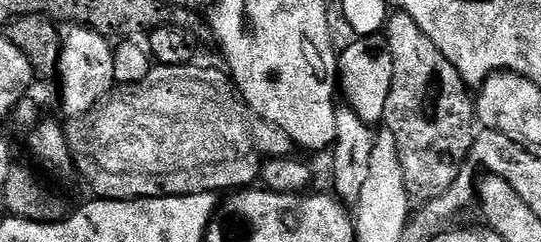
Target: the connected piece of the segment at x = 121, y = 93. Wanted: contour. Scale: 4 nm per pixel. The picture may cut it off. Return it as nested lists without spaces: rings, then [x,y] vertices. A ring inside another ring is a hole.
[[[197,63],[151,67],[148,78],[133,87],[115,87],[96,115],[74,118],[69,121],[70,125],[65,125],[64,133],[77,175],[82,175],[90,183],[95,197],[143,200],[153,196],[246,190],[261,177],[267,160],[280,160],[291,155],[289,138],[246,105],[233,80],[221,67],[198,67]]]

